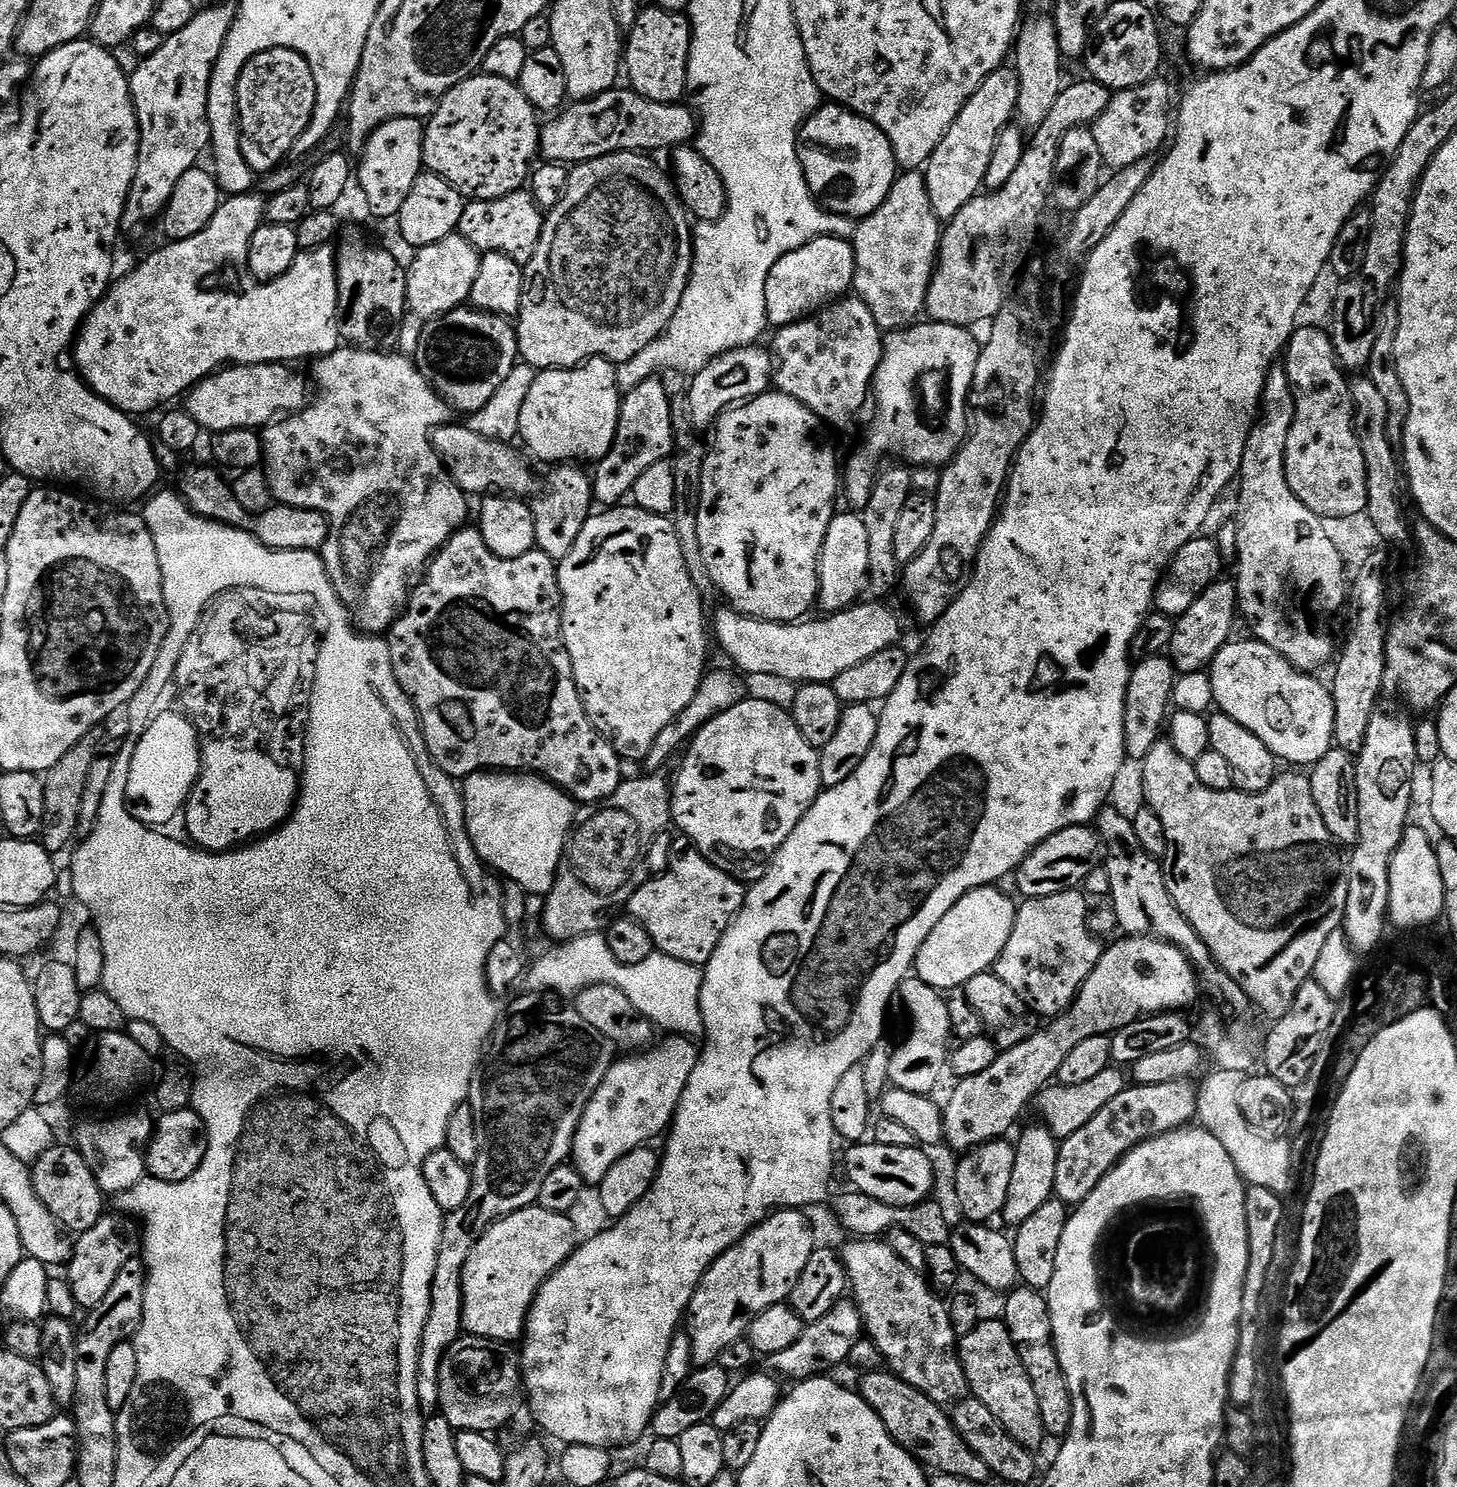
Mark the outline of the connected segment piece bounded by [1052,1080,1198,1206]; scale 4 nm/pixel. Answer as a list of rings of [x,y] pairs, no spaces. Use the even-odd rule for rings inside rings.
[[[1192,1080],[1164,1082],[1162,1086],[1138,1084],[1125,1087],[1124,1092],[1118,1094],[1118,1098],[1113,1098],[1111,1102],[1106,1102],[1106,1106],[1102,1106],[1102,1110],[1098,1110],[1098,1114],[1094,1114],[1094,1118],[1090,1118],[1090,1122],[1086,1122],[1086,1126],[1082,1126],[1082,1130],[1077,1130],[1076,1133],[1070,1134],[1070,1138],[1059,1141],[1058,1166],[1054,1170],[1053,1197],[1060,1200],[1065,1206],[1080,1204],[1090,1194],[1090,1190],[1094,1190],[1094,1186],[1098,1186],[1098,1182],[1102,1182],[1102,1178],[1106,1178],[1106,1174],[1110,1174],[1112,1167],[1127,1152],[1156,1136],[1176,1132],[1179,1128],[1191,1125],[1196,1116],[1197,1089],[1197,1085]]]

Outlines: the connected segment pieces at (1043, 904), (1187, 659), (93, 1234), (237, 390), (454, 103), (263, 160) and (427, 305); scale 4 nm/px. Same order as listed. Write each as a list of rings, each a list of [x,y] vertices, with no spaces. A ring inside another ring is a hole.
[[[1065,890],[1046,898],[1024,900],[1015,909],[1009,941],[994,965],[994,975],[1005,993],[1013,1001],[1021,1000],[1044,1022],[1068,1011],[1100,960],[1102,944],[1088,933],[1088,908],[1080,894]]]
[[[1215,579],[1208,589],[1186,610],[1186,614],[1175,617],[1173,637],[1166,649],[1166,655],[1177,673],[1203,672],[1211,665],[1213,658],[1225,644],[1233,639],[1232,627],[1238,621],[1238,601],[1235,579]]]
[[[107,1215],[99,1220],[90,1230],[79,1233],[75,1237],[76,1245],[72,1248],[72,1257],[68,1260],[66,1279],[68,1288],[76,1300],[77,1309],[91,1310],[106,1296],[106,1290],[114,1284],[114,1278],[133,1259],[132,1251],[137,1251],[138,1236],[131,1232],[119,1215]]]
[[[284,362],[225,367],[207,376],[187,393],[186,414],[205,433],[263,430],[276,423],[281,414],[301,412],[309,403],[309,385],[306,380],[304,385],[303,378],[295,376],[288,368],[291,367]]]
[[[477,74],[470,79],[462,81],[458,86],[454,86],[445,94],[440,103],[436,106],[436,111],[427,117],[426,127],[424,129],[424,155],[422,164],[431,175],[440,176],[447,184],[451,184],[461,196],[469,201],[474,200],[497,200],[503,196],[509,196],[511,192],[521,191],[525,187],[526,181],[530,176],[530,167],[532,159],[537,159],[538,147],[540,141],[541,121],[536,121],[538,114],[531,104],[521,95],[519,87],[511,80],[502,80],[496,77],[490,77],[486,74]]]
[[[260,52],[241,70],[236,82],[236,89],[240,91],[240,104],[237,108],[239,112],[244,112],[246,118],[246,140],[244,151],[239,156],[253,175],[263,176],[276,170],[284,162],[286,154],[295,149],[297,138],[308,128],[316,101],[315,88],[308,88],[308,84],[313,84],[311,70],[304,68],[304,64],[294,56],[284,52],[272,56],[264,56]]]
[[[459,234],[447,236],[430,246],[421,248],[413,256],[416,257],[413,258],[412,265],[406,268],[409,313],[421,316],[421,321],[427,322],[436,319],[437,316],[445,316],[447,312],[469,303],[474,278],[478,278],[478,266],[482,256]]]

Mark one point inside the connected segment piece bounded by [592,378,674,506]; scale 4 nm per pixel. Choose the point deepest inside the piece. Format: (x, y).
(644, 435)

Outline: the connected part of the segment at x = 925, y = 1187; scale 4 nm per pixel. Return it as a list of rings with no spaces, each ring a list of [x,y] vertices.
[[[860,1142],[844,1156],[844,1176],[848,1179],[847,1187],[853,1192],[859,1192],[866,1198],[873,1199],[874,1202],[880,1202],[888,1207],[910,1208],[916,1207],[927,1201],[933,1194],[932,1192],[932,1164],[928,1161],[927,1151],[921,1150],[916,1146],[907,1148],[898,1148],[889,1144],[879,1142]]]

